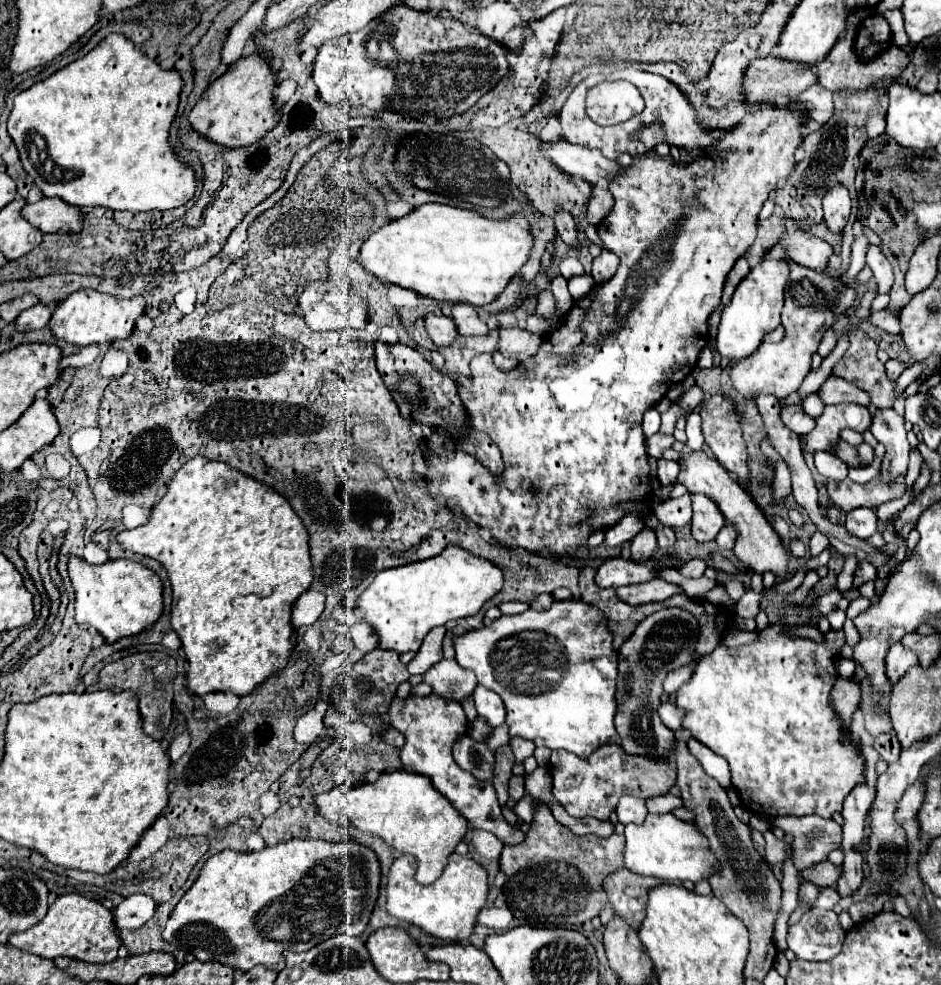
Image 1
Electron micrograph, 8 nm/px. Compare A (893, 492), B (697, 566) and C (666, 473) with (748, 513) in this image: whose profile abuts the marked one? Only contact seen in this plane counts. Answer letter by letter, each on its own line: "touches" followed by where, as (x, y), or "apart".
A: apart
B: apart
C: touches (678, 471)

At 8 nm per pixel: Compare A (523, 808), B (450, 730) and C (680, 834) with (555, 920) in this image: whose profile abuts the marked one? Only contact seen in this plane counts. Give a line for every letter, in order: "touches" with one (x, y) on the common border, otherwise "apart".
A: touches (533, 811)
B: touches (516, 843)
C: touches (622, 851)

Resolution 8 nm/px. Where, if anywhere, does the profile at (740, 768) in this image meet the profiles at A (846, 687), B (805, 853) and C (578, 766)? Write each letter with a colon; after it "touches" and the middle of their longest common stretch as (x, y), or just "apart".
A: touches (833, 710)
B: touches (802, 816)
C: apart

